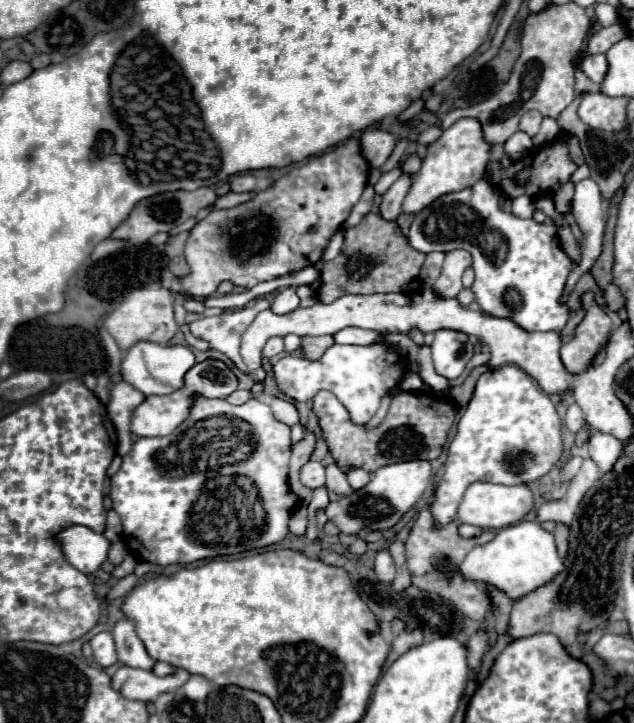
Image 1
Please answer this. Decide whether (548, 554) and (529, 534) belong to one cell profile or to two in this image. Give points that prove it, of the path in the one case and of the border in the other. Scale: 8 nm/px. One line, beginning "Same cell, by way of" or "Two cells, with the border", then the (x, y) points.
Same cell, by way of (542, 542)

